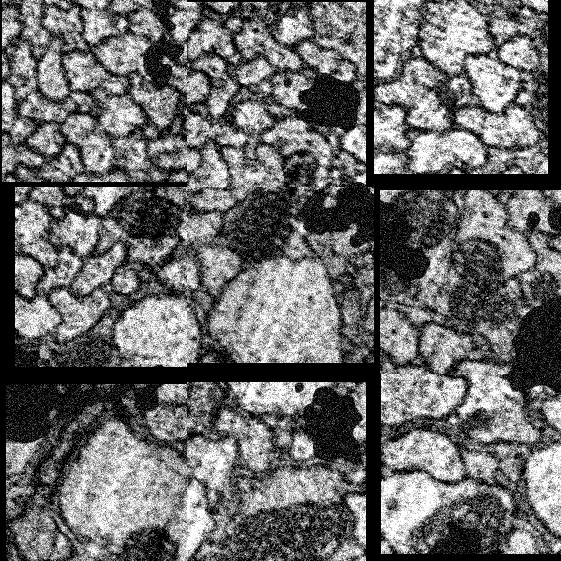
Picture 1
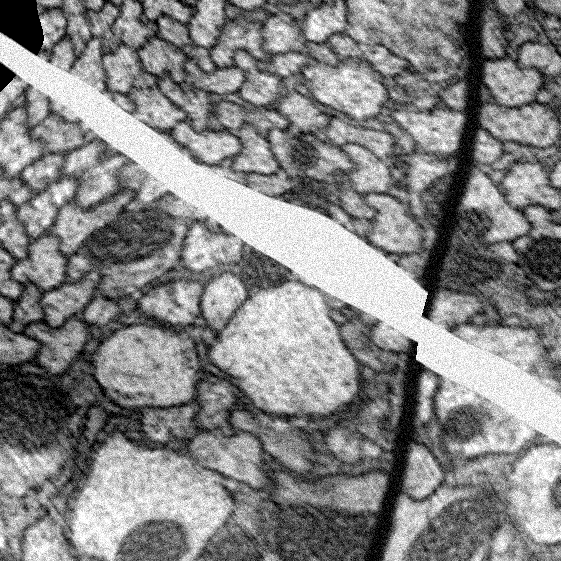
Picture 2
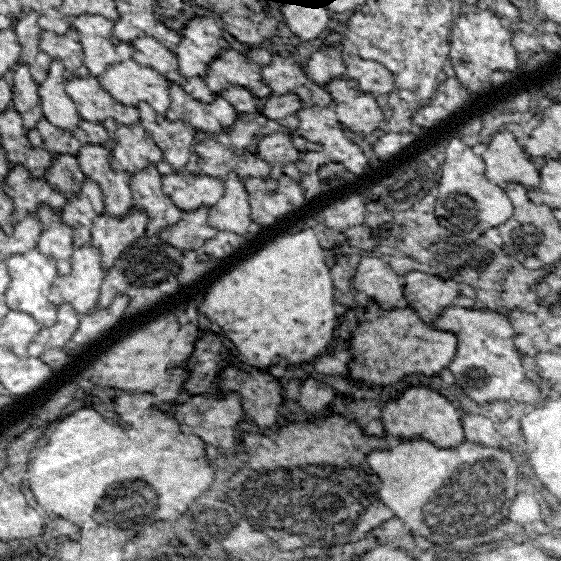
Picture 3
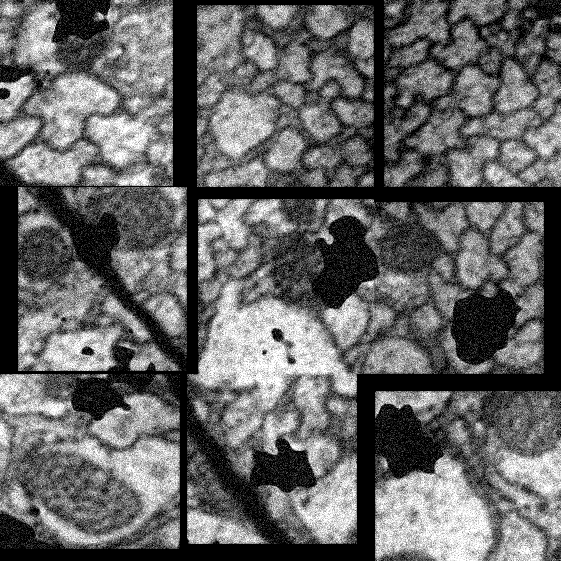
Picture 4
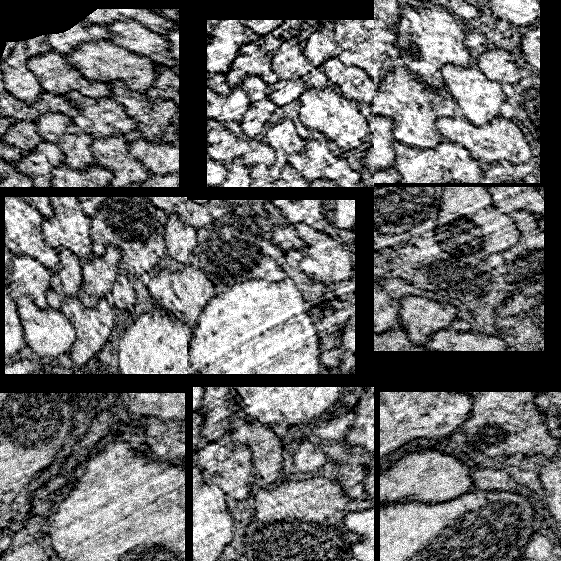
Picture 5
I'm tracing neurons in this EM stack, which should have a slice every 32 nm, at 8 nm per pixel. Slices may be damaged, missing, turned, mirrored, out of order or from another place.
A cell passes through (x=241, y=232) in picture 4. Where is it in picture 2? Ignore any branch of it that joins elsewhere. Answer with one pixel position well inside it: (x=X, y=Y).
(x=372, y=177)

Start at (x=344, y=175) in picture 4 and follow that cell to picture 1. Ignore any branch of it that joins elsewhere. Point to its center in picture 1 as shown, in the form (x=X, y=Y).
(x=211, y=182)

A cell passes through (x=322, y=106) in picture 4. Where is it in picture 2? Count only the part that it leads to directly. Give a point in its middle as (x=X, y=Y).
(x=261, y=89)

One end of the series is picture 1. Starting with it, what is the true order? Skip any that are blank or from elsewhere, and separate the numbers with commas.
1, 3, 5, 2, 4

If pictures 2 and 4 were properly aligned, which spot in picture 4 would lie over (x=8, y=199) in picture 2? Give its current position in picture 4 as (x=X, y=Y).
(x=544, y=179)

